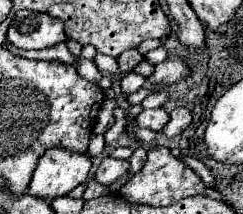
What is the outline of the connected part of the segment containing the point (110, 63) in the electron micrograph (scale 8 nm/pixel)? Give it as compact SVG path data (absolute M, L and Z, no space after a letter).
M97 52L94 62L96 63L98 69L107 70L114 74L114 82L121 81L123 74L119 70L118 62L116 59Z

